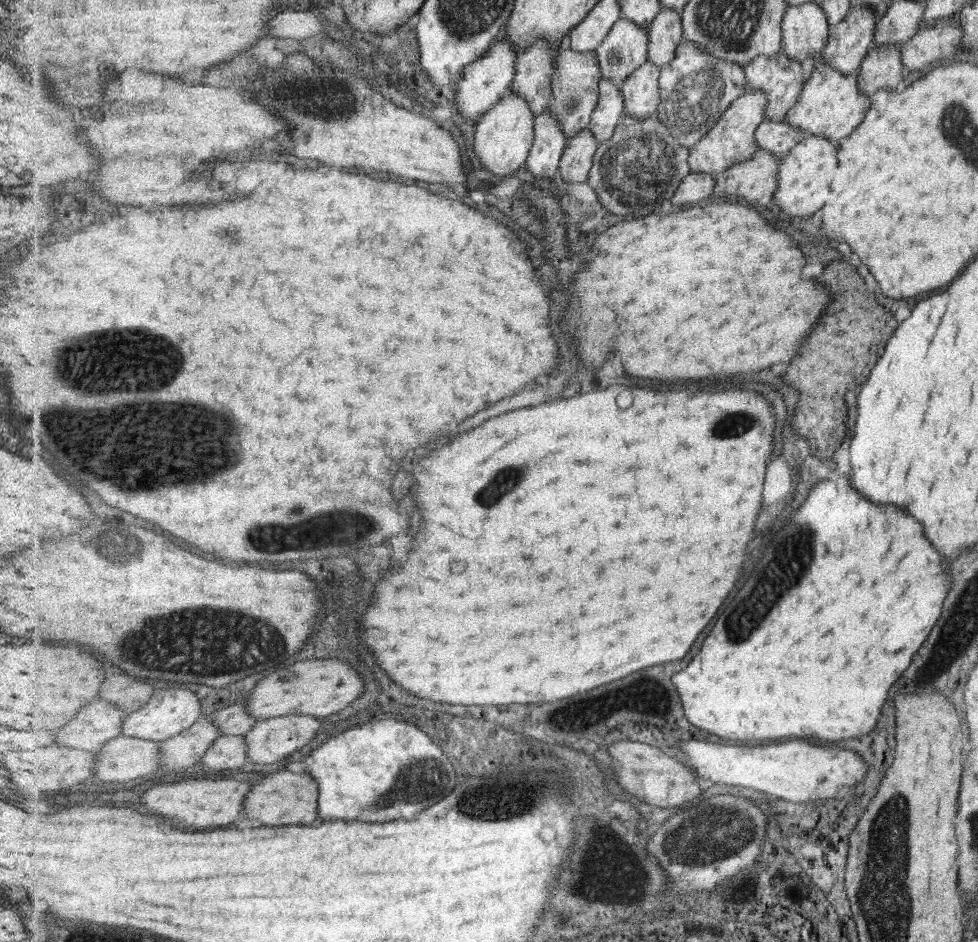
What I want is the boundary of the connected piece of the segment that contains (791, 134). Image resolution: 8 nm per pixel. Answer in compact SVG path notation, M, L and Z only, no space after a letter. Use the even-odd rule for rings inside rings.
M766 116L757 129L755 138L757 138L757 144L761 146L761 149L767 150L782 160L792 152L795 145L807 138L808 135L801 128L793 128L787 122L777 122L777 120L771 120L769 116Z

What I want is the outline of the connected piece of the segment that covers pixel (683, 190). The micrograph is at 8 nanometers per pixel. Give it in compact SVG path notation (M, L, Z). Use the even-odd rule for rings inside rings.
M693 173L683 179L679 190L672 196L671 202L675 205L689 204L694 206L699 200L714 196L716 176L707 173Z

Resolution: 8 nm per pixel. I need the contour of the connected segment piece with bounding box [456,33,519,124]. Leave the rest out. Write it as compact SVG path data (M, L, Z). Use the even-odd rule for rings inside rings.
M503 33L491 44L490 50L482 59L465 67L463 79L457 84L456 92L459 110L463 112L467 120L472 120L477 124L483 114L489 112L499 100L508 94L513 86L513 79L517 75L518 58L519 53L515 50L515 44L507 40L507 36Z

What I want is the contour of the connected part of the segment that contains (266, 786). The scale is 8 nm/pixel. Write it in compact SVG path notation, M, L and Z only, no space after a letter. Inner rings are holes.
M285 770L259 780L256 778L243 804L242 819L267 826L316 824L319 822L319 796L319 782L305 771L295 773Z

